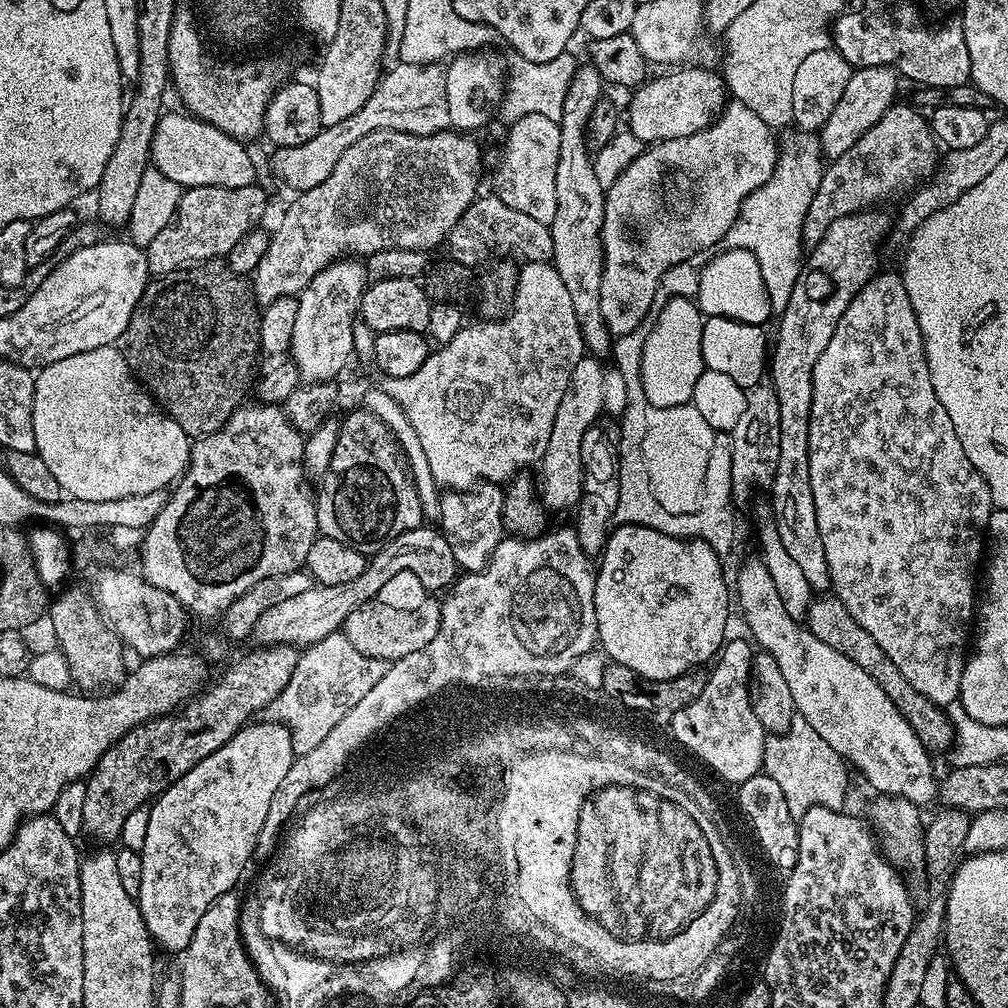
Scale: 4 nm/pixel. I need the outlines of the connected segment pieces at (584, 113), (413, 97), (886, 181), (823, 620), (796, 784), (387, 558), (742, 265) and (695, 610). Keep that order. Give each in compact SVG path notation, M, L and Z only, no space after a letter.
M591 66L577 67L574 78L570 82L570 90L566 90L566 102L562 102L562 118L560 119L560 137L562 146L558 146L558 170L554 173L554 190L558 190L558 210L554 210L554 222L551 224L553 238L553 254L551 263L556 265L558 274L562 274L562 282L566 282L566 290L570 290L570 299L574 302L574 314L580 323L584 347L591 355L604 358L613 351L614 337L602 318L600 291L602 290L602 270L604 269L604 243L602 242L602 222L604 221L604 193L606 189L598 182L594 172L593 153L586 139L590 114L594 114L594 102L604 93L605 83L598 70Z
M401 62L392 64L381 75L370 98L366 98L362 110L358 110L354 114L350 114L350 118L338 122L338 126L321 127L320 133L314 138L310 138L310 142L302 142L302 146L276 148L272 156L273 170L293 188L293 193L299 194L326 182L326 178L330 178L334 166L338 166L338 158L342 158L342 154L346 154L346 150L350 146L354 146L354 142L358 142L358 138L366 138L366 134L406 132L415 136L429 136L447 131L451 127L451 120L450 114L448 114L448 98L446 98L446 78L446 68L440 64L404 64Z
M908 102L892 104L890 110L886 110L886 114L882 114L882 118L878 118L878 122L874 122L874 126L870 126L870 130L866 130L866 134L862 134L858 142L850 146L850 150L846 150L846 154L842 154L842 158L831 161L825 167L824 176L820 179L818 190L810 202L810 210L806 210L803 243L808 246L816 244L822 238L822 234L826 234L830 222L855 212L871 209L879 205L876 204L879 200L884 200L887 196L902 191L903 188L915 189L921 182L927 181L938 167L936 148L938 149L938 141L932 134L932 126L925 113Z
M835 594L817 595L809 606L806 627L814 634L814 638L818 638L818 642L830 646L830 650L838 650L838 654L846 654L850 662L858 662L858 666L862 666L862 670L866 670L866 674L870 674L870 678L874 678L874 682L882 686L886 698L894 702L902 718L906 718L906 722L912 727L914 734L918 734L918 738L929 753L943 752L944 754L952 748L954 733L947 711L941 705L930 702L925 696L918 694L918 690L914 690L914 686L910 686L910 682L902 678L898 666L894 666L894 662L890 662L882 646L878 646L878 642L874 642L874 638L870 638L870 634L862 630L862 626L858 626L854 614L846 610L839 596Z
M799 714L785 732L767 735L764 741L765 775L774 778L786 798L787 809L798 822L814 805L835 807L843 798L848 782L847 763L832 746L827 745L810 722Z
M427 526L403 532L369 559L366 570L362 570L358 578L353 578L350 582L342 582L339 586L316 584L305 593L298 594L295 598L286 598L286 602L280 602L278 606L266 610L266 614L262 614L262 618L258 618L256 623L255 643L260 646L316 644L327 635L341 631L346 617L354 614L354 610L358 610L358 606L362 606L367 600L379 597L384 592L386 582L390 582L390 578L394 578L399 572L410 572L413 576L417 576L424 589L433 594L439 593L439 588L447 589L458 576L454 550L450 546L447 535L440 530L435 532Z
M745 248L725 249L700 270L697 304L707 316L722 316L748 324L763 325L772 316L768 292L761 277L758 260Z
M621 524L613 527L608 533L608 541L603 552L598 557L598 567L595 569L596 585L594 586L594 614L596 615L596 635L599 647L613 664L630 666L634 674L645 676L647 680L665 680L691 672L697 666L704 666L719 653L726 643L728 632L728 596L730 600L730 580L724 577L724 568L720 565L721 553L716 552L705 540L681 538L662 533L653 528L637 524Z

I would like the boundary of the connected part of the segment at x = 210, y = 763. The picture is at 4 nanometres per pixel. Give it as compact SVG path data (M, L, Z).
M249 723L235 732L226 746L202 758L198 766L163 789L148 808L150 826L146 826L146 842L140 851L142 890L138 903L146 930L153 941L168 952L183 953L194 938L194 930L198 930L198 922L202 922L202 914L206 914L207 908L220 895L237 887L235 884L248 859L252 860L256 855L256 843L266 822L270 800L293 762L289 730L281 724L256 723Z

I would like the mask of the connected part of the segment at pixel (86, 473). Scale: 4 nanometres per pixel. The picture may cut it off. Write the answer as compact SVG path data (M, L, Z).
M109 346L107 348L99 348L98 350L86 350L82 354L74 354L70 358L62 358L58 362L54 362L53 364L46 364L43 368L39 369L35 373L35 383L36 389L34 390L34 398L33 398L33 424L34 424L34 435L36 441L36 452L42 458L42 462L46 462L46 467L49 468L51 472L54 474L54 478L58 478L58 486L62 486L65 490L65 493L71 499L74 500L89 500L90 502L106 502L107 500L113 500L114 498L130 498L136 494L150 494L154 490L158 490L159 488L167 489L169 485L173 483L187 469L190 463L190 437L184 433L182 430L182 426L178 426L178 422L174 422L174 418L169 416L167 412L164 411L163 408L160 407L159 404L156 403L155 400L152 399L151 395L142 387L139 380L136 379L135 376L132 375L132 371L130 370L130 366L124 360L124 355L120 353L119 347Z

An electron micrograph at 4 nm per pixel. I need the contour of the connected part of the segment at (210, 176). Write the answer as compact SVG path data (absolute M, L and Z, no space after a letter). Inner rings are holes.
M181 112L163 113L152 139L153 167L185 189L198 186L222 186L224 189L241 189L255 184L256 166L241 141L226 135L213 124Z

